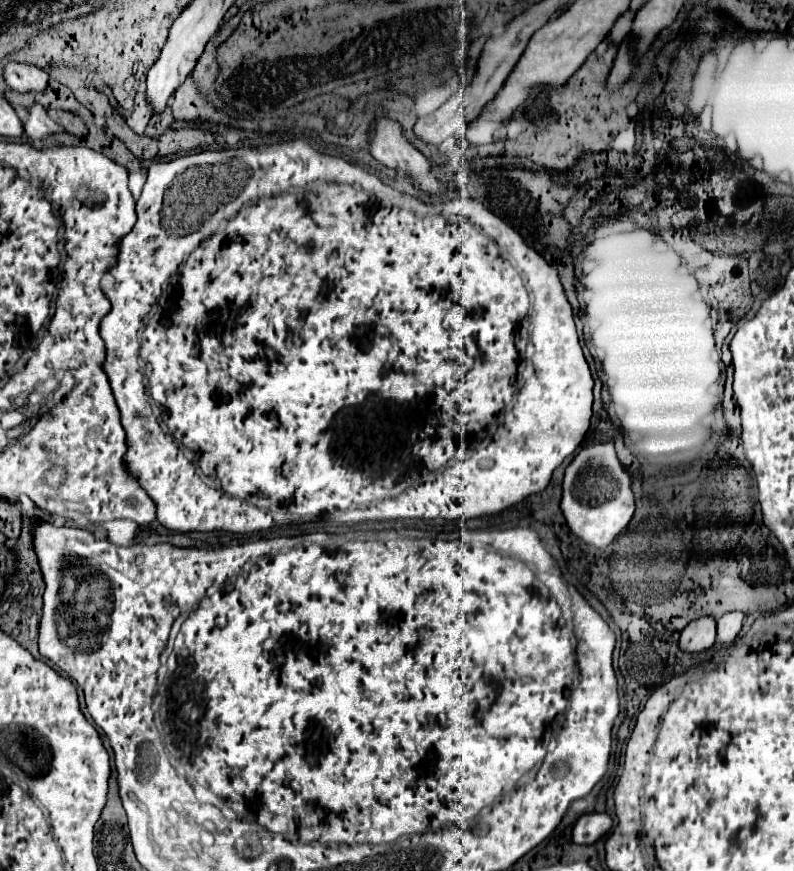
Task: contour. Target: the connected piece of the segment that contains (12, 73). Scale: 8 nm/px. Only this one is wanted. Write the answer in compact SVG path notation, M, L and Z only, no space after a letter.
M15 61L7 63L3 69L3 77L5 83L19 93L45 91L45 87L49 85L47 71L39 65L29 65L29 63L15 63Z

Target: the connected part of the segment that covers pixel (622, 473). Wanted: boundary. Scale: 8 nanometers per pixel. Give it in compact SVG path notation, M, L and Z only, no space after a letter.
M613 441L583 447L567 465L561 509L565 513L569 529L593 547L607 547L629 525L635 511L631 475L627 467L619 461Z

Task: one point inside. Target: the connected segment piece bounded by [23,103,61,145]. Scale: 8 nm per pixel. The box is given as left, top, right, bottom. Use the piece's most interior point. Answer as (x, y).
(38, 124)

